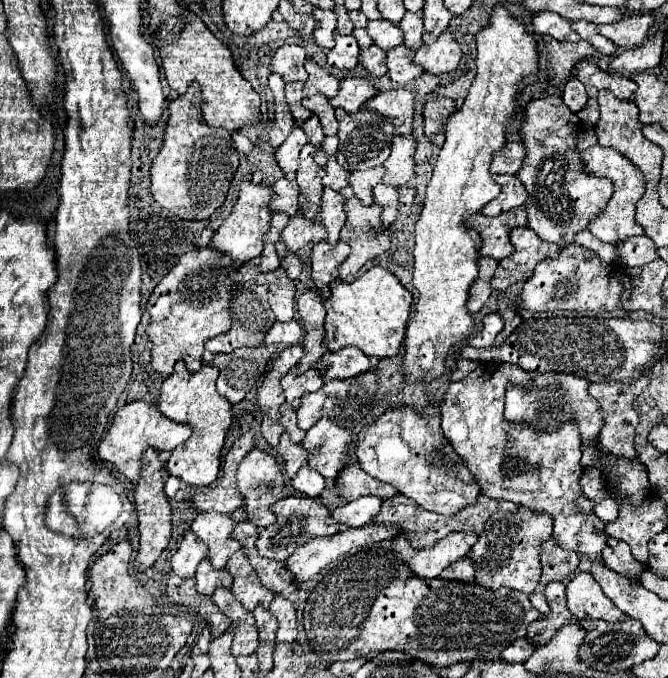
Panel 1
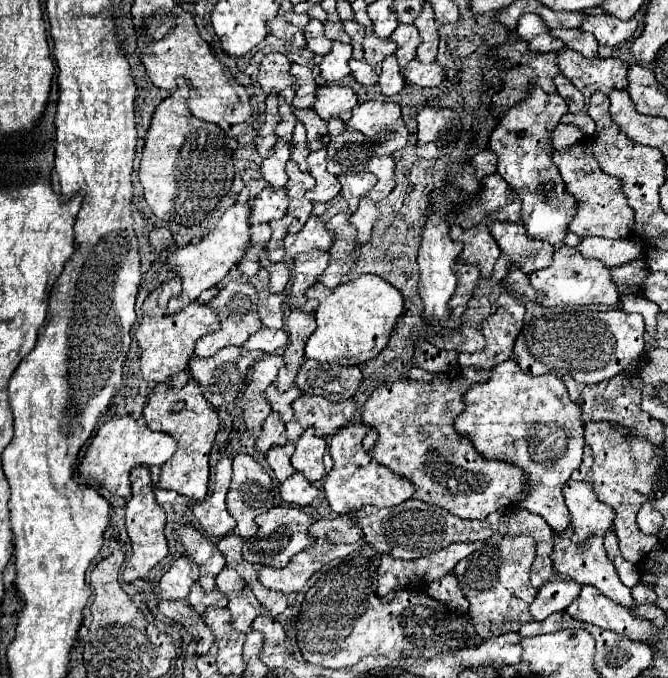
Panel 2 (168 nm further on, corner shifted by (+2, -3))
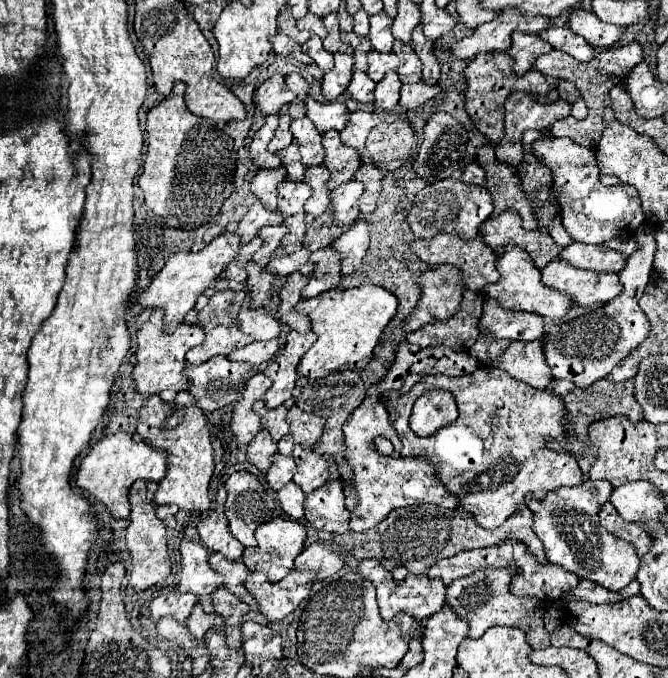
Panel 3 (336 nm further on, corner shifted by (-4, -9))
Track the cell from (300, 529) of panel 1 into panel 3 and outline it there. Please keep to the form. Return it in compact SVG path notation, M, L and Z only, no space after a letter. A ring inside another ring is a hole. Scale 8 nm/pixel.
M275 518L263 526L259 526L255 530L255 538L257 538L257 546L255 548L245 548L241 560L245 562L245 566L249 570L261 570L267 574L267 578L271 582L279 582L283 580L289 570L295 564L295 558L305 550L305 540L307 540L307 528L291 518Z

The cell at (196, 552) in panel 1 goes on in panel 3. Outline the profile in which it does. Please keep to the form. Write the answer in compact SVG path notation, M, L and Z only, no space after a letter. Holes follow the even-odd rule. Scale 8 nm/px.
M171 590L171 592L161 592L151 604L149 604L149 612L151 612L151 618L157 622L159 618L163 618L163 616L167 616L167 614L171 614L171 616L175 616L177 620L181 620L181 622L185 622L187 618L189 618L189 612L191 612L191 608L197 604L197 596L195 594L189 594L189 592L185 592L185 594L181 594L181 592L175 592L175 590Z

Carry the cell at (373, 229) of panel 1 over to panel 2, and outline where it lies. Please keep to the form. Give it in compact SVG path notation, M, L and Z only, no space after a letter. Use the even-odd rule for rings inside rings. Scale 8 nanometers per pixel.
M347 212L335 214L327 222L327 230L331 230L335 234L335 238L333 238L333 246L329 248L329 266L317 278L317 282L325 284L327 288L335 288L335 286L339 286L343 282L341 278L345 278L347 272L353 266L353 256L357 252L357 248L355 248L357 232L349 224Z

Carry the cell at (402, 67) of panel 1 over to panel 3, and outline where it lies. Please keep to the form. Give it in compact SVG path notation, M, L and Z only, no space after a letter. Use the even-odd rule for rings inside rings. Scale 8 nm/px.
M389 70L375 88L375 106L381 110L393 108L399 102L399 90L401 90L401 80L397 78L395 70Z

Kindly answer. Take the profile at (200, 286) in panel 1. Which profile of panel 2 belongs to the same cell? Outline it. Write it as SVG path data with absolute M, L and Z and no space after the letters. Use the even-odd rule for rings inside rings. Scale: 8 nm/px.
M173 278L167 284L163 284L161 288L153 290L149 294L149 298L143 302L141 324L135 330L135 338L141 348L141 358L139 358L141 376L147 382L169 382L173 388L181 388L189 380L189 360L193 356L195 342L201 336L219 330L219 326L221 326L215 312L209 306L201 306L199 302L189 304L181 312L169 314L167 302L169 302L171 294L177 294L179 290L181 290L179 278Z

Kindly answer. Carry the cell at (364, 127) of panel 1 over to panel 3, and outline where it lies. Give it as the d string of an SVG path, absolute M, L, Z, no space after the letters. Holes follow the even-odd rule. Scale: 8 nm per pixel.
M327 130L323 134L323 148L325 148L323 164L331 172L329 186L337 188L339 184L345 184L347 180L353 180L355 172L363 164L359 152L351 146L345 146L339 140L339 132L335 132L335 130Z

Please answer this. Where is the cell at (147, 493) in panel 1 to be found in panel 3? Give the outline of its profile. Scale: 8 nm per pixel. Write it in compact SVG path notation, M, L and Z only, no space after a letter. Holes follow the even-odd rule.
M137 480L131 486L129 498L131 498L131 516L129 516L127 536L125 536L129 554L133 560L133 568L131 568L131 576L129 576L129 588L133 592L141 592L141 590L147 590L149 586L163 582L171 574L171 560L169 560L167 536L165 536L167 528L165 528L163 520L157 518L155 506L147 498L147 482L145 480Z

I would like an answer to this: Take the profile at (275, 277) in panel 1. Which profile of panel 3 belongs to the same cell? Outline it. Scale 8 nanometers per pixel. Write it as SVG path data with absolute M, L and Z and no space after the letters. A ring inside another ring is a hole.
M247 302L239 312L239 326L255 340L273 340L281 334L281 322L269 308L249 308Z

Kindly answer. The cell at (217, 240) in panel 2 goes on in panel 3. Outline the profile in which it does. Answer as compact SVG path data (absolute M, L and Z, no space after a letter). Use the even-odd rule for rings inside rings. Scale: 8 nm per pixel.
M223 232L221 236L211 240L201 252L177 252L177 254L173 254L165 262L163 270L153 278L151 286L145 292L141 292L139 304L143 308L163 308L165 310L165 330L175 330L175 326L179 326L183 322L187 312L195 308L197 298L207 288L211 288L211 284L219 280L219 276L227 268L227 264L237 258L239 248L241 248L239 236L235 232Z

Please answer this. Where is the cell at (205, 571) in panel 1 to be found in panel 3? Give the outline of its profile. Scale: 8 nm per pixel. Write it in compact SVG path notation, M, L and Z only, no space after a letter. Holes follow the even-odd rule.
M195 604L193 610L191 610L191 616L187 618L187 628L191 630L193 636L203 638L209 628L219 626L219 620L217 618L219 618L219 614L215 614L215 612L213 614L207 614L201 604Z

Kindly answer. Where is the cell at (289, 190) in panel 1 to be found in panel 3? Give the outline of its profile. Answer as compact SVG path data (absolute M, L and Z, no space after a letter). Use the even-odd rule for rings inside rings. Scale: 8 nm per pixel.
M257 200L237 226L237 232L241 236L241 244L247 244L251 238L255 238L263 226L281 224L281 222L283 222L283 214L279 214L279 210L271 212Z

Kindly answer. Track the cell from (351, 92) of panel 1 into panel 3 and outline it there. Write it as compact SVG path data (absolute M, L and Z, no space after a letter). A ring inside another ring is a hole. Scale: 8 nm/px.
M307 96L305 106L307 106L307 118L317 126L321 134L331 128L341 132L349 122L349 110L343 102L317 102L315 98Z

